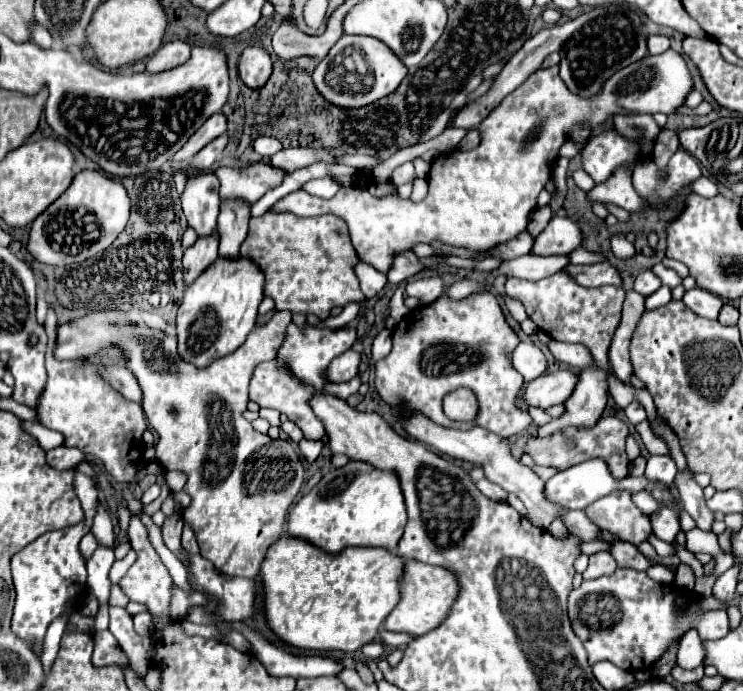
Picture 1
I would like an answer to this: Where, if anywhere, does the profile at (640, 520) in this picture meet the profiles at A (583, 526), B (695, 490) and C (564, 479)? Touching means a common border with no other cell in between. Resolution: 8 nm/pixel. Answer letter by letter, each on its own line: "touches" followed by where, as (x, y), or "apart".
A: touches (589, 519)
B: apart
C: touches (607, 494)

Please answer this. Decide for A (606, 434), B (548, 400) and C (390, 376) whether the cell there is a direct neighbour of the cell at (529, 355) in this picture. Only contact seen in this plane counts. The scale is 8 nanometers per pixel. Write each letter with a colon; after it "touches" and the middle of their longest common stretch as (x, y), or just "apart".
A: apart
B: touches (537, 377)
C: touches (514, 366)

